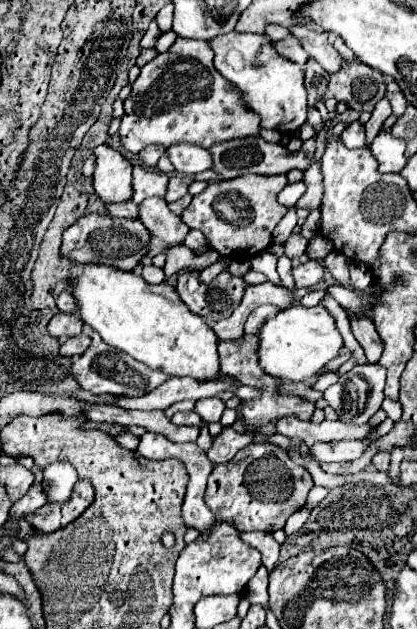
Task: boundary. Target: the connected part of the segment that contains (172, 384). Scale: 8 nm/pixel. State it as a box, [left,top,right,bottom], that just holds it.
[114,377,258,411]

